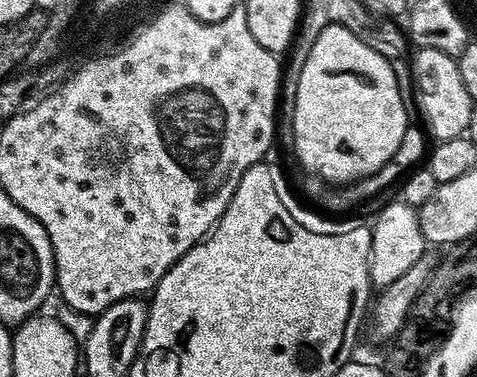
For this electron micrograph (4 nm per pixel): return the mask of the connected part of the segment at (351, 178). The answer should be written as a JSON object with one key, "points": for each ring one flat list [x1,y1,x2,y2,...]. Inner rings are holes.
{"points":[[332,24,314,44,302,69,302,82,298,82,296,91,291,143,296,144,296,156,308,176,316,176,329,186,356,184,378,174,378,170,386,167,394,154,398,154,398,146,402,146,402,138,406,138,410,126,408,115,410,109,402,106,398,78,394,78,390,62,350,30]]}

